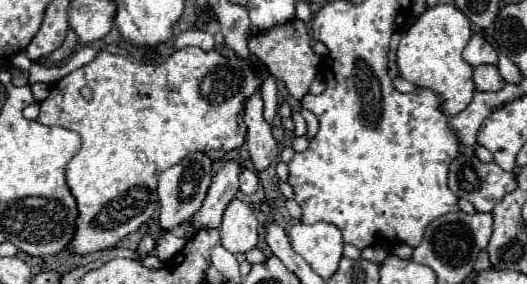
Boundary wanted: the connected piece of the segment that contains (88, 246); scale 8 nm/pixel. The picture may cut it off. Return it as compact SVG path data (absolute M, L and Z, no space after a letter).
M186 46L178 52L174 52L170 58L166 58L162 64L144 64L144 62L132 62L128 56L122 56L122 54L112 54L108 50L100 50L96 54L96 58L70 72L68 76L60 78L54 88L50 84L50 94L46 100L40 102L40 116L38 116L38 122L44 124L44 126L62 126L62 128L70 128L70 130L76 130L80 136L82 136L82 148L80 148L80 154L76 154L68 164L66 164L66 182L68 182L68 188L72 192L72 196L76 198L76 204L78 204L78 218L76 218L76 232L70 240L70 244L64 248L64 252L68 254L80 254L80 256L86 256L90 252L98 252L98 250L106 250L106 248L112 248L118 240L122 240L124 236L128 236L130 232L138 230L152 214L154 210L158 208L158 194L156 194L156 180L158 180L158 174L164 172L166 168L178 164L186 154L194 152L194 150L200 150L210 154L210 158L218 160L222 158L226 152L234 150L234 148L240 148L242 142L244 142L244 134L246 134L246 126L244 126L244 120L242 120L242 106L244 106L244 100L250 98L258 86L264 82L266 78L266 70L262 70L262 74L256 74L256 68L254 68L254 56L250 60L230 60L222 54L218 54L216 50L212 52L204 52L200 48L194 48L194 46Z

